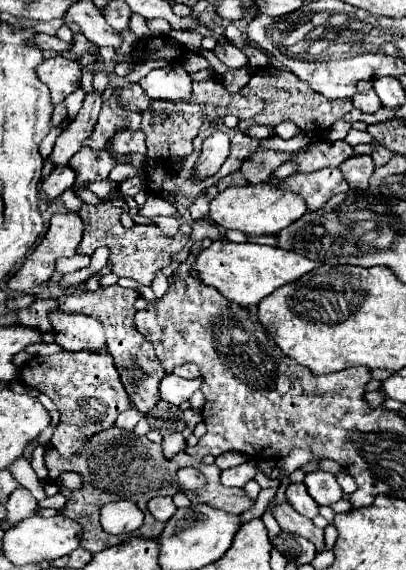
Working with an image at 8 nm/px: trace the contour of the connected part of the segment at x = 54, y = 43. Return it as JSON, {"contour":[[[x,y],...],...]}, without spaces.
{"contour":[[[38,34],[38,38],[34,40],[42,50],[56,50],[56,52],[66,52],[68,50],[68,42],[62,42],[58,36],[48,36],[48,34]]]}

